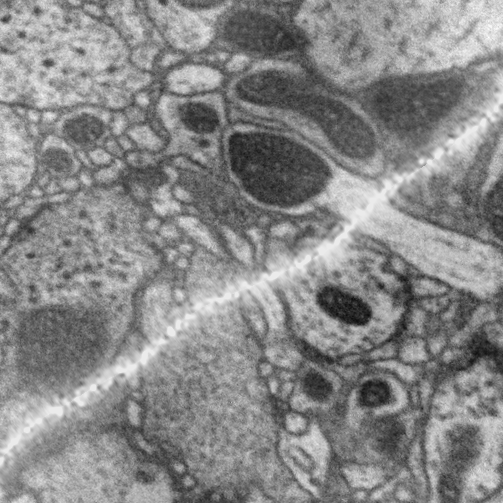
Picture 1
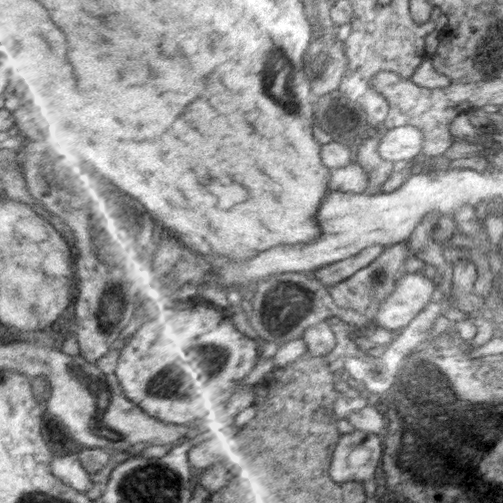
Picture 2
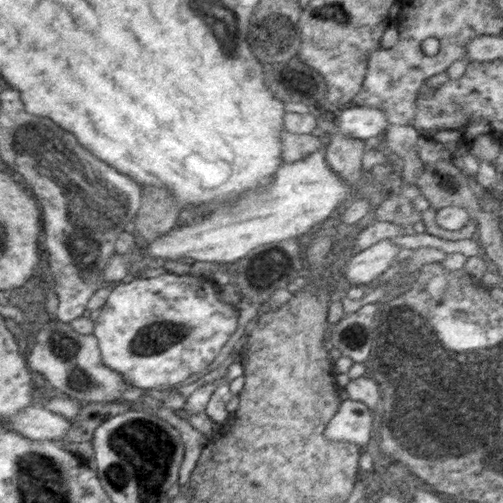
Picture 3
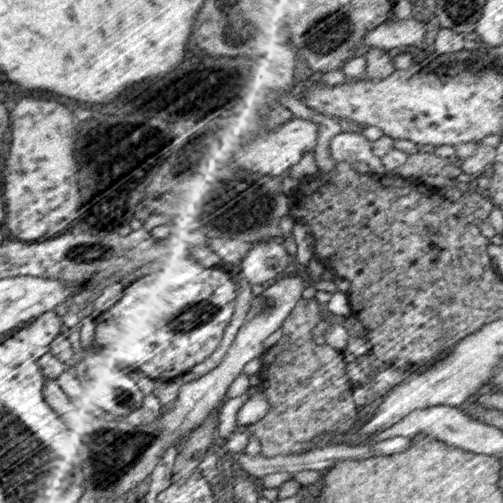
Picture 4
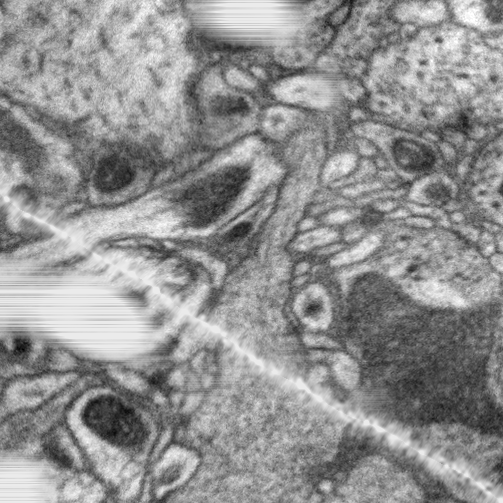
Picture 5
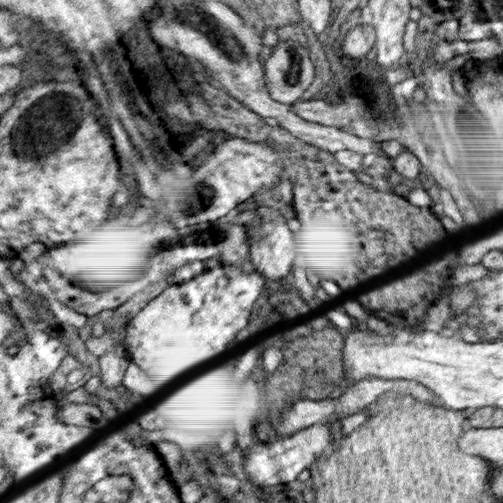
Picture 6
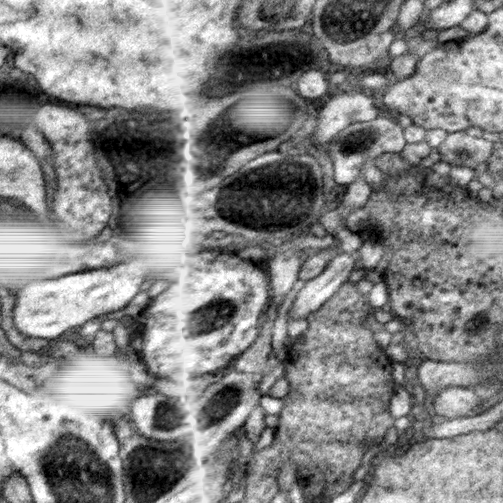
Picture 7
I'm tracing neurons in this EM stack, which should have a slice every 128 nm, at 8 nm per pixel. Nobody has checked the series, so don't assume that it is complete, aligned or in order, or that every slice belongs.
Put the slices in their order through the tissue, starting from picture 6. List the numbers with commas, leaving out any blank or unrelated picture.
6, 4, 7, 1, 5, 3, 2

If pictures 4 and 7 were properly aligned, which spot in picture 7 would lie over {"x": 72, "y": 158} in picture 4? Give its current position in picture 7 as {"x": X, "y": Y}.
{"x": 109, "y": 156}

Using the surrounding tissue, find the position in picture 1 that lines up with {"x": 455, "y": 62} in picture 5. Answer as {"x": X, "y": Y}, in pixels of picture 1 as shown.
{"x": 24, "y": 36}

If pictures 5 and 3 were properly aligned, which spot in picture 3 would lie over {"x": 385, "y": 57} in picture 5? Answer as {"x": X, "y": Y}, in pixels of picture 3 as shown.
{"x": 428, "y": 86}

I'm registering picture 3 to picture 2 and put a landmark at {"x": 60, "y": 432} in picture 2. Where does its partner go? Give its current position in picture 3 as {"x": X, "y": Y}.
{"x": 49, "y": 393}

